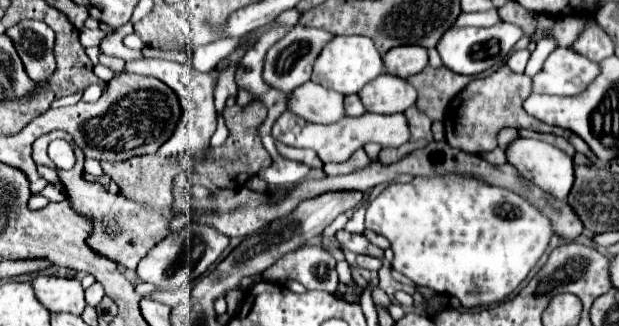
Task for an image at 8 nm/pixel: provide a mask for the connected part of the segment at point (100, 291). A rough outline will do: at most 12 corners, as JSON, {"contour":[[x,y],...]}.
{"contour":[[94,283],[84,291],[86,303],[96,307],[104,297],[104,287]]}

